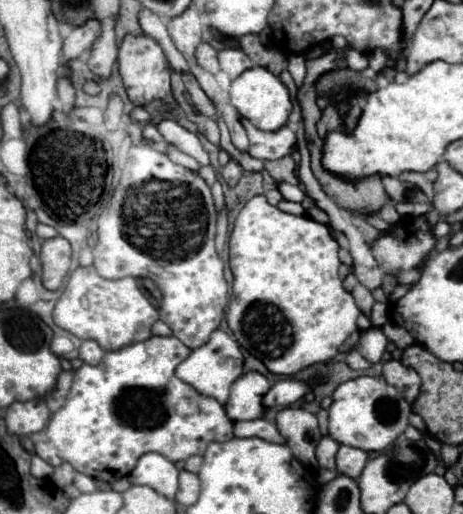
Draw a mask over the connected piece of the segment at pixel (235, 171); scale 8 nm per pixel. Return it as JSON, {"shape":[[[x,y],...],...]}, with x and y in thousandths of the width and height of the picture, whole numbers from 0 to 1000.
{"shape":[[[495,309],[495,317],[482,325],[482,348],[495,356],[495,360],[508,360],[521,344],[521,321],[503,309]]]}

